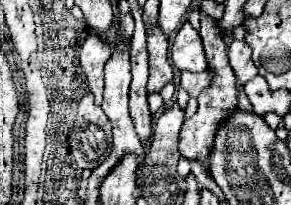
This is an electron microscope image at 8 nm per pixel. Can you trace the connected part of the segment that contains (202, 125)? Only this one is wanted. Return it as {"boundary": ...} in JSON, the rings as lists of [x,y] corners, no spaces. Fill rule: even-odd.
{"boundary":[[[201,16],[201,30],[199,30],[201,38],[203,38],[203,48],[205,48],[205,56],[207,56],[207,68],[213,72],[213,80],[211,84],[199,94],[197,98],[197,112],[185,120],[181,134],[179,134],[179,154],[185,160],[199,160],[207,170],[209,170],[209,154],[213,150],[213,140],[215,134],[219,130],[219,126],[237,110],[239,104],[239,92],[237,92],[237,78],[233,74],[233,68],[229,66],[227,60],[227,50],[223,44],[223,36],[219,34],[219,28],[215,26],[215,20],[209,16]]]}

